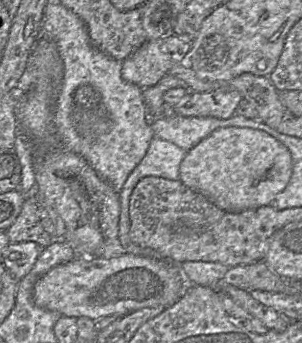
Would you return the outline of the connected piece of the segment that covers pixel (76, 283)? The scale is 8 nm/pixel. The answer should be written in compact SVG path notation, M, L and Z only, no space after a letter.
M124 254L113 258L77 257L72 261L57 265L42 275L33 287L33 302L38 307L56 311L61 316L89 317L94 321L110 316L124 316L147 307L170 307L185 293L189 284L179 264L165 259Z

